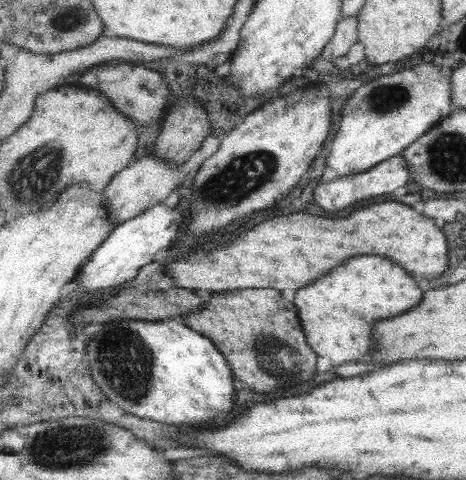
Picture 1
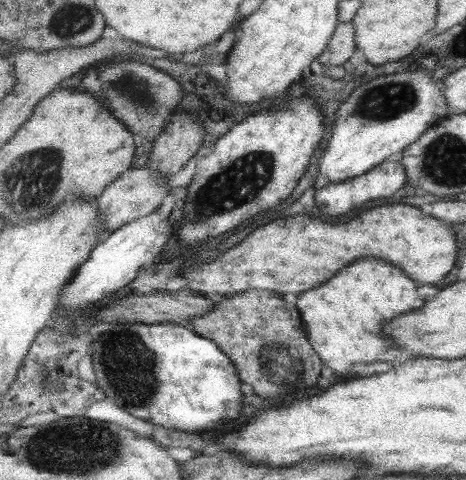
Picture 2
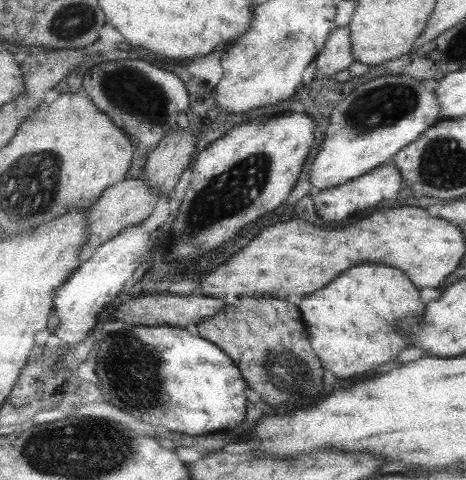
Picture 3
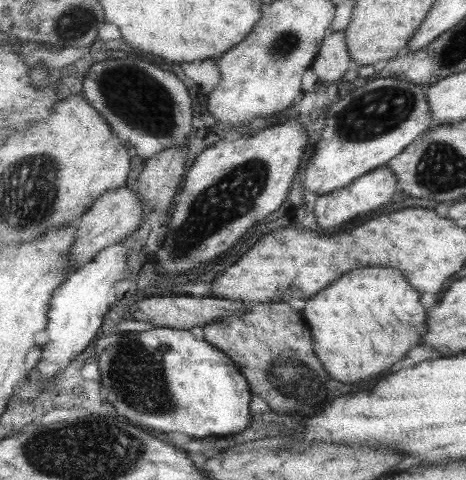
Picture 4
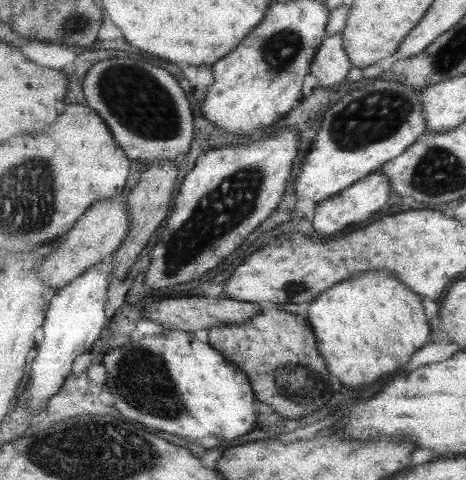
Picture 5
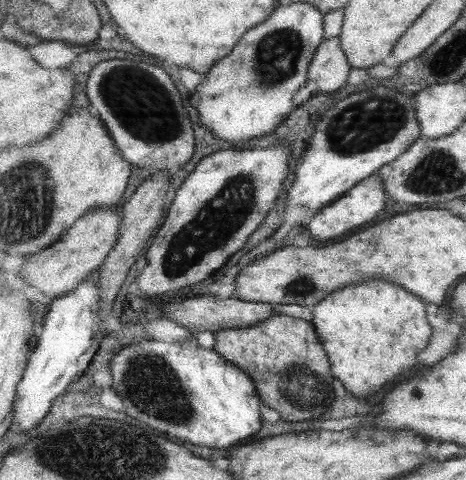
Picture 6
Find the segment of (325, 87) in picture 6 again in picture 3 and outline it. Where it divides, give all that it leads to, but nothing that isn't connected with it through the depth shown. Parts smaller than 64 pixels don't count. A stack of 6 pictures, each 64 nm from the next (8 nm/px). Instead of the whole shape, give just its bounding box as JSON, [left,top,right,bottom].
[317,26,357,78]

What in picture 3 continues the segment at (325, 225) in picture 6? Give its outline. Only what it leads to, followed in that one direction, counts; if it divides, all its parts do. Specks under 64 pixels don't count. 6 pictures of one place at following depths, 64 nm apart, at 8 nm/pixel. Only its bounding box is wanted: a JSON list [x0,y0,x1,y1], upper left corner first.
[313,164,405,222]

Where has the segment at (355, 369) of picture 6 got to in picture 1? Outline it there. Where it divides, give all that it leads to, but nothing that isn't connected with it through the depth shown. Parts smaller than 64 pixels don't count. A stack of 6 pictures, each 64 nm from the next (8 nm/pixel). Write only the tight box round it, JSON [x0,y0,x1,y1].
[295,256,423,366]

